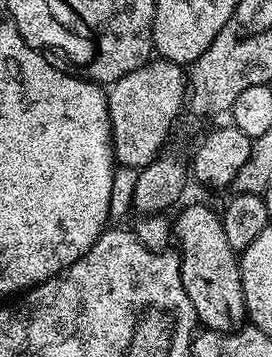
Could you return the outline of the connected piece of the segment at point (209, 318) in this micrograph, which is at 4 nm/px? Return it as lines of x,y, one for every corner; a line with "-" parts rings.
192,204
174,216
174,236
180,240
178,255
186,298
194,302
196,319
209,332
237,332
245,327
246,313
238,253
226,242
226,230
219,211
204,204

